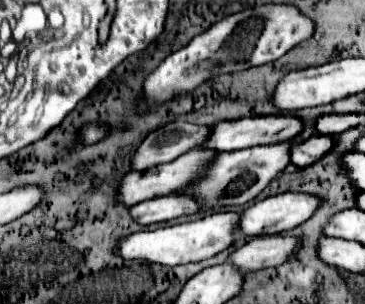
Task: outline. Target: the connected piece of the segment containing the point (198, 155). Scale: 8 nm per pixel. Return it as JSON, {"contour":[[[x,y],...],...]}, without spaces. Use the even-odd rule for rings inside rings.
{"contour":[[[190,151],[170,163],[164,163],[164,165],[156,165],[154,169],[148,169],[144,173],[138,173],[138,171],[132,171],[132,173],[126,173],[124,179],[120,181],[118,185],[118,193],[116,193],[116,201],[118,205],[124,205],[124,207],[132,207],[136,203],[142,203],[146,199],[152,199],[152,197],[158,197],[158,195],[170,195],[174,189],[180,189],[182,185],[188,185],[194,181],[194,177],[204,169],[208,167],[210,163],[210,157],[214,157],[216,151]]]}

